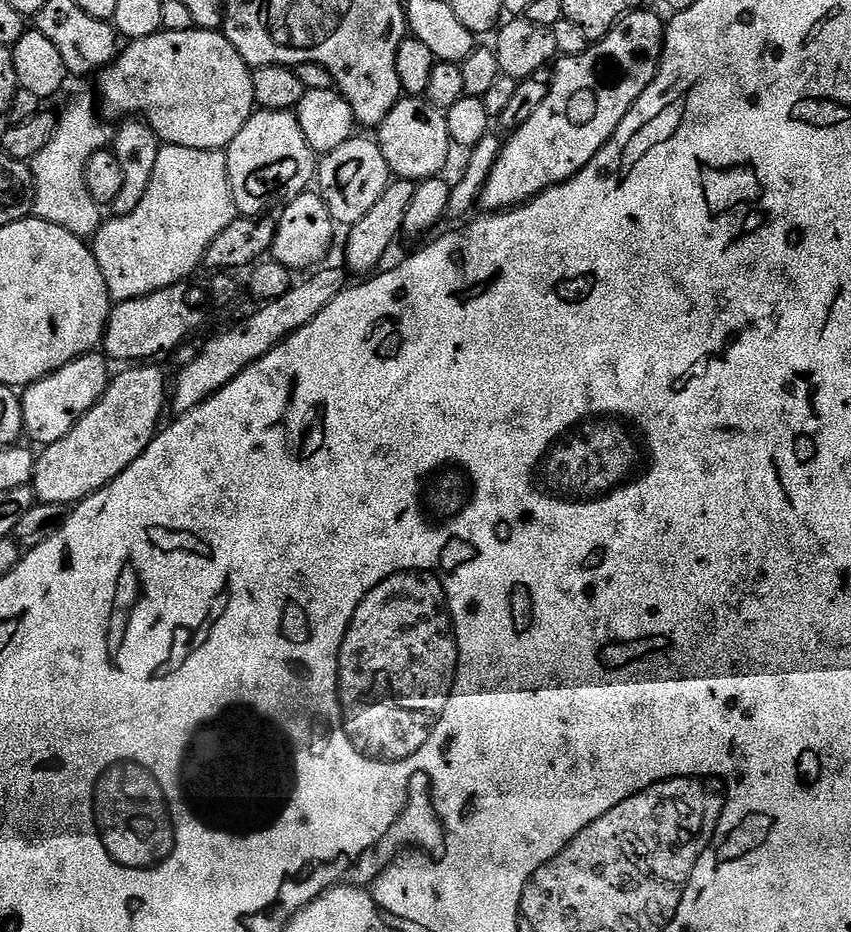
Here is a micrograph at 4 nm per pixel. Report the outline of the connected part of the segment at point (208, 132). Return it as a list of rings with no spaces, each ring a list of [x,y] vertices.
[[[195,26],[185,32],[161,30],[150,38],[123,45],[116,59],[99,73],[98,100],[103,111],[108,111],[112,116],[128,118],[133,114],[143,114],[147,123],[152,125],[156,137],[164,144],[214,152],[227,149],[228,144],[238,138],[238,130],[242,130],[253,112],[257,111],[252,74],[253,69],[248,67],[242,54],[238,54],[238,50],[230,46],[223,31]]]

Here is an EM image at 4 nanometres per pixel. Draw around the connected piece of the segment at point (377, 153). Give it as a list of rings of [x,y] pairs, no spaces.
[[[353,138],[342,142],[338,150],[327,153],[318,164],[318,191],[324,197],[333,221],[340,226],[362,222],[362,218],[366,218],[368,211],[373,208],[374,202],[382,198],[390,182],[386,158],[382,158],[379,143],[375,139],[360,139]]]

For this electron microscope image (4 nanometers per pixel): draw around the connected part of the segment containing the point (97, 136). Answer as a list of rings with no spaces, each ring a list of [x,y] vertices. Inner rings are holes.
[[[86,93],[70,97],[68,105],[58,112],[50,142],[46,142],[46,146],[42,146],[40,153],[30,161],[35,215],[81,238],[95,236],[102,223],[101,205],[90,198],[90,190],[86,188],[86,166],[90,158],[105,151],[110,144],[110,132],[104,129],[99,115],[97,103],[92,102]]]

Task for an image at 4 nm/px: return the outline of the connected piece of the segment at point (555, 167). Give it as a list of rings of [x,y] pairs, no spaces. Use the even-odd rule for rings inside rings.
[[[644,11],[629,12],[582,54],[560,56],[555,61],[550,94],[538,111],[509,135],[512,137],[501,147],[498,162],[486,178],[478,203],[485,213],[527,204],[547,188],[581,172],[606,146],[660,69],[666,24],[658,13]]]

